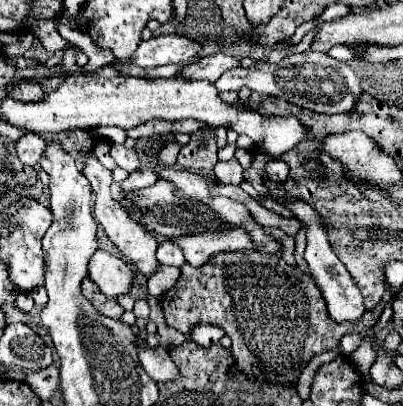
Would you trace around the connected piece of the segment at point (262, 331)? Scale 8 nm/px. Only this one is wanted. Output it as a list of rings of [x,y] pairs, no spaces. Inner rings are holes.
[[[256,251],[218,253],[214,259],[210,259],[206,265],[198,269],[184,263],[180,271],[182,273],[176,285],[164,293],[162,309],[166,315],[166,323],[184,335],[188,335],[190,327],[196,323],[220,325],[226,331],[226,335],[232,339],[232,353],[236,359],[234,369],[246,375],[254,375],[260,381],[286,383],[286,385],[290,385],[290,381],[298,381],[298,375],[316,353],[330,351],[334,345],[340,343],[340,339],[348,331],[354,331],[358,327],[358,325],[338,325],[336,321],[330,321],[326,301],[318,285],[314,285],[310,273],[300,269],[298,265],[288,265],[282,259],[270,257],[268,253],[256,253]]]

